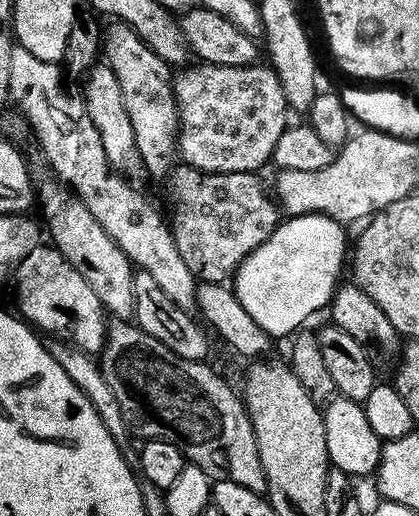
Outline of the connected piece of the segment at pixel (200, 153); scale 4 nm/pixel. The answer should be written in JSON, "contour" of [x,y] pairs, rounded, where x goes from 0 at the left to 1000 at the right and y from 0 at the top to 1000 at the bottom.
{"contour":[[[637,124],[566,132],[463,126],[413,151],[427,219],[425,304],[492,337],[618,333],[649,308],[661,271],[685,250],[685,196],[666,149]]]}

